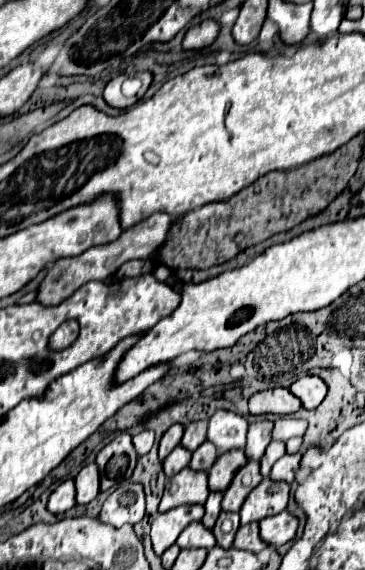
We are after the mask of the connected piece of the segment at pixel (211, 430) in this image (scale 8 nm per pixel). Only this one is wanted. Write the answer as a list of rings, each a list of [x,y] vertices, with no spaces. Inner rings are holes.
[[[216,410],[208,424],[208,440],[218,448],[218,454],[224,454],[234,448],[244,448],[246,430],[248,422],[244,416],[230,410]]]

